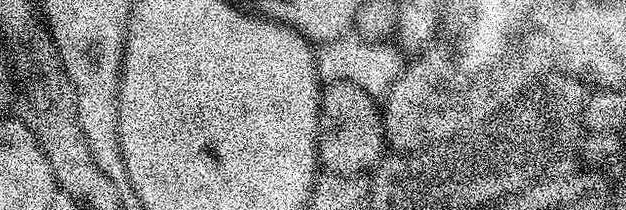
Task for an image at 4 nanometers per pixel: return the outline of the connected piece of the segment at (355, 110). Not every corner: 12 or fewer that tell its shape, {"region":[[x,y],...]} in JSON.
{"region":[[348,80],[325,84],[318,157],[336,175],[383,161],[384,115]]}

